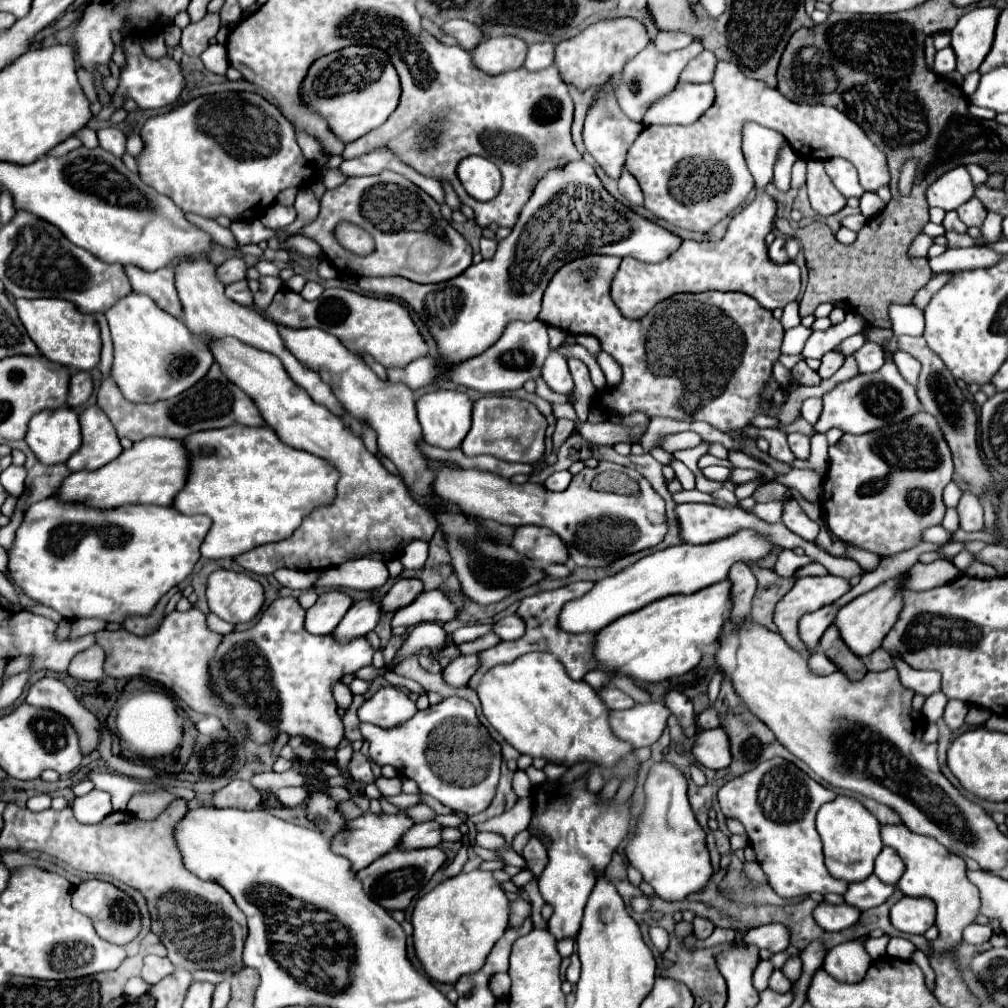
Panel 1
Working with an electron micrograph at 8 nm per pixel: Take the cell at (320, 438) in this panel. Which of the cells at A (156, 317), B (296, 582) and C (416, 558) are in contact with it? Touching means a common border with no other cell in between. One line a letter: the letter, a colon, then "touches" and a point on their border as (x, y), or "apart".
A: touches (210, 351)
B: touches (294, 569)
C: touches (408, 542)

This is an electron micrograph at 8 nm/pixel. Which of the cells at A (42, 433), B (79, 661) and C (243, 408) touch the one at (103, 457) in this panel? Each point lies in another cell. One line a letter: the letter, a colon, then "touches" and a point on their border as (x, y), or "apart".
A: touches (80, 435)
B: apart
C: touches (108, 419)

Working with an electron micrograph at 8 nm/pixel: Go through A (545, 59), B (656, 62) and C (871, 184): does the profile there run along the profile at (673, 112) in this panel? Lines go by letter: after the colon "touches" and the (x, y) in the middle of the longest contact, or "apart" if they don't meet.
A: apart
B: touches (659, 99)
C: touches (692, 122)

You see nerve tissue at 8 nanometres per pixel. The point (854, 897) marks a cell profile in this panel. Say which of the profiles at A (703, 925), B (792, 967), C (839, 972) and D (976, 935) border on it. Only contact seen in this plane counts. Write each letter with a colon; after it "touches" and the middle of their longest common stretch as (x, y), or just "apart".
A: apart
B: apart
C: apart
D: apart

